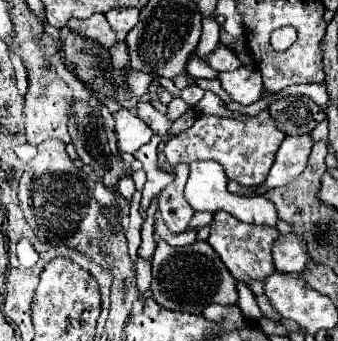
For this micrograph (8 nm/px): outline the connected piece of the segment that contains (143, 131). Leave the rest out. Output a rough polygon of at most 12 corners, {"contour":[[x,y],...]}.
{"contour":[[125,108],[113,112],[121,152],[147,144],[153,130]]}

